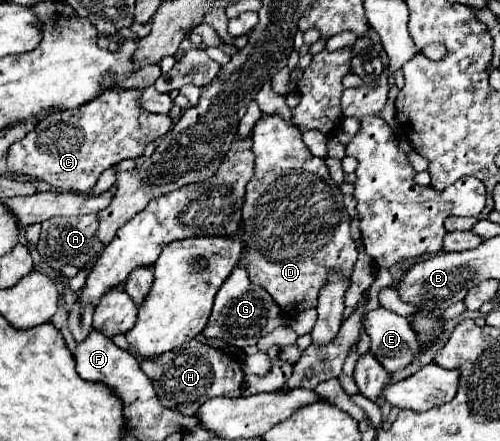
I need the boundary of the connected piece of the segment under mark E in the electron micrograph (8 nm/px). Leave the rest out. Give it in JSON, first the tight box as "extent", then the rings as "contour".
{"extent":[364,307,420,373],"contour":[[[384,307],[368,311],[364,329],[370,337],[370,353],[390,373],[408,367],[420,353],[420,341],[408,319]]]}

